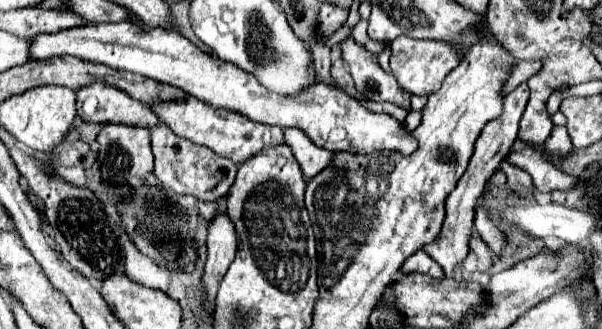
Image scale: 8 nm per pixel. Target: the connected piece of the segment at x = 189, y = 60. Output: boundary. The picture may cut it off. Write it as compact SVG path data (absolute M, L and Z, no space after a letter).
M102 22L84 24L78 28L66 28L54 34L38 34L30 38L30 60L46 60L54 56L78 56L80 60L94 60L110 68L136 72L158 82L166 82L184 90L198 100L210 102L216 108L226 108L242 112L250 120L274 124L274 126L296 126L302 128L310 140L326 150L348 150L358 154L368 154L376 150L396 150L404 156L416 150L416 142L392 116L368 112L356 98L344 94L336 86L310 84L298 96L278 96L276 92L266 92L254 80L254 74L242 72L236 64L220 62L216 56L202 52L188 38L176 30L150 28L134 22Z

